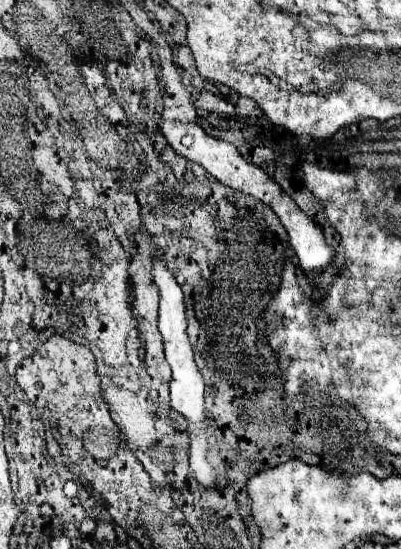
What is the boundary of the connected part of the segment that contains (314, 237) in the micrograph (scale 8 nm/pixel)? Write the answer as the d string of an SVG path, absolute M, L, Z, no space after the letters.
M166 122L166 124L160 126L160 130L166 136L166 140L170 142L170 146L174 148L176 154L188 158L190 162L196 162L196 164L204 166L224 186L246 192L246 194L258 198L260 202L268 204L276 212L280 222L284 224L284 228L286 228L286 232L290 236L290 244L294 248L304 272L322 272L334 260L334 250L326 244L322 230L318 230L318 226L296 206L296 202L276 182L272 182L272 178L260 166L244 160L234 144L228 144L224 140L216 140L216 138L208 136L198 124Z

